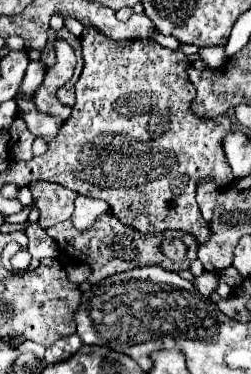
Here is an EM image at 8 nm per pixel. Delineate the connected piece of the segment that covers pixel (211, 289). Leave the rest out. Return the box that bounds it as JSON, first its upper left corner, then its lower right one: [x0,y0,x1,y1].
[193,273,217,297]

